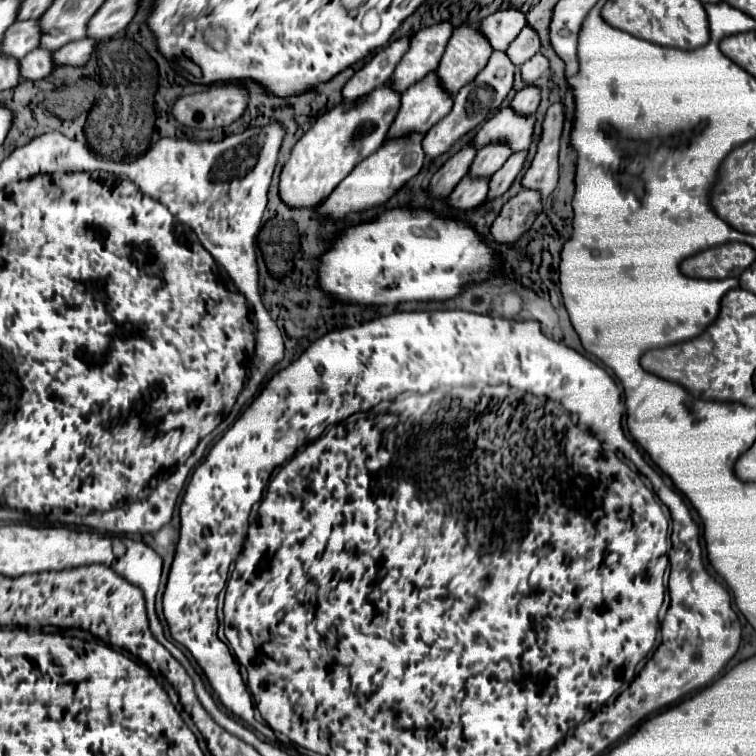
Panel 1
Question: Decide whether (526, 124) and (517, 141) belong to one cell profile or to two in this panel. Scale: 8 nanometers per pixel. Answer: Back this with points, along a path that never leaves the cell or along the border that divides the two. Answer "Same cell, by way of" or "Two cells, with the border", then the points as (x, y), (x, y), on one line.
Same cell, by way of (516, 131)

